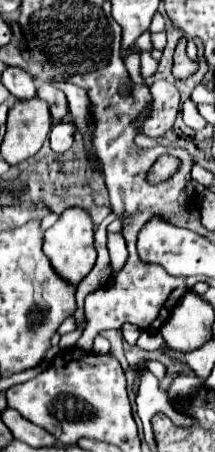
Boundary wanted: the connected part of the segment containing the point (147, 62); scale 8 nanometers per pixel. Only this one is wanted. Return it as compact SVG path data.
M142 51L142 53L140 53L140 59L142 59L142 63L140 63L140 75L142 75L144 79L152 77L152 75L156 73L156 69L158 69L158 61L152 59L148 51Z

